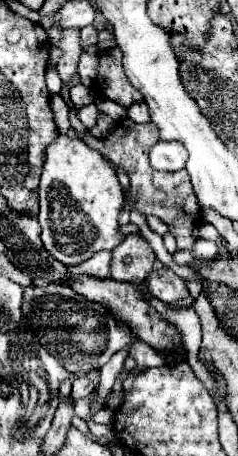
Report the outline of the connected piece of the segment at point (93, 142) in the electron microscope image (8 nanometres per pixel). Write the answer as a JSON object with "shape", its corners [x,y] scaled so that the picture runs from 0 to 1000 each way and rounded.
{"shape":[[[521,259],[445,303],[403,303],[378,289],[361,289],[361,294],[345,294],[345,307],[378,325],[412,325],[420,338],[437,338],[454,351],[471,351],[487,364],[504,364],[538,382],[546,417],[529,421],[529,434],[521,434],[521,461],[538,461],[538,465],[580,461],[613,474],[647,469],[647,474],[681,478],[681,487],[697,487],[714,513],[739,522],[748,548],[807,548],[807,539],[832,526],[807,513],[807,504],[832,496],[824,487],[849,474],[840,452],[824,443],[824,430],[798,417],[798,390],[790,390],[782,371],[681,377],[647,373],[622,360],[622,333],[672,307],[647,268],[571,272],[546,259]]]}

